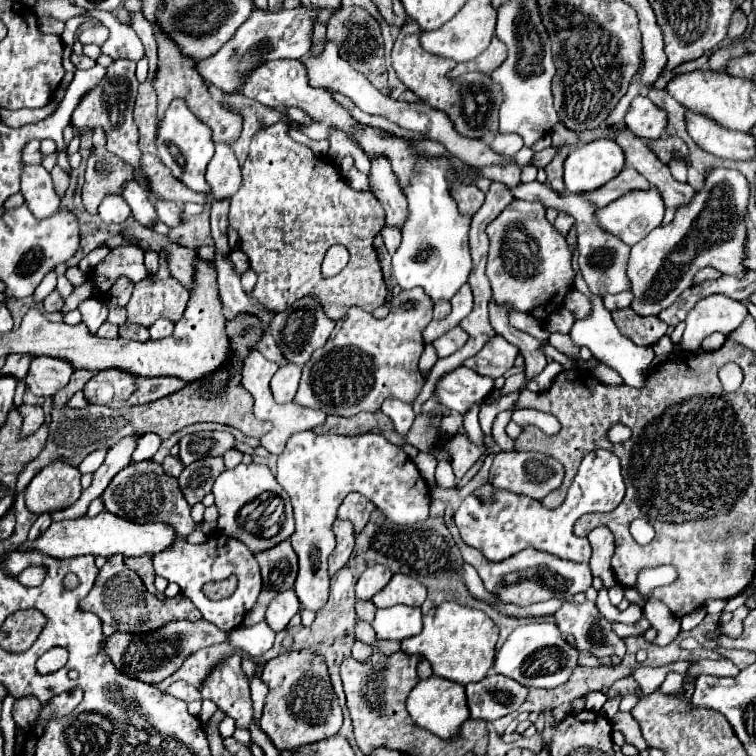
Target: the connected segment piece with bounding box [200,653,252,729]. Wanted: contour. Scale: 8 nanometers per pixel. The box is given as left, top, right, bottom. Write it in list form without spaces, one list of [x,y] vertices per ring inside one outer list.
[[[240,655],[222,659],[202,681],[200,695],[210,699],[222,709],[228,717],[236,721],[236,727],[248,729],[252,721],[252,699],[250,699],[250,681],[240,669]]]

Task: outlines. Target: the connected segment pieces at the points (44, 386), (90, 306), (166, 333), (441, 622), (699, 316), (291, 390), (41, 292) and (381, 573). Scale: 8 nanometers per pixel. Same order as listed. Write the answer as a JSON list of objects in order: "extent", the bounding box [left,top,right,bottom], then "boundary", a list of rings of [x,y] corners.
[{"extent":[26,357,72,395],"boundary":[[[36,357],[30,363],[30,371],[26,375],[26,387],[34,395],[54,395],[58,389],[66,387],[72,375],[72,365],[62,359],[52,357]]]},{"extent":[78,299,108,334],"boundary":[[[86,299],[80,303],[78,311],[82,313],[82,321],[91,334],[96,334],[108,317],[108,307],[104,299]]]},{"extent":[150,319,174,339],"boundary":[[[158,319],[152,327],[150,327],[150,339],[162,339],[162,337],[170,337],[174,331],[174,323],[168,319]]]},{"extent":[400,601,498,685],"boundary":[[[446,601],[430,609],[422,617],[422,621],[424,621],[422,633],[404,639],[400,643],[400,649],[406,655],[416,655],[416,653],[424,655],[432,665],[432,675],[456,681],[460,685],[468,685],[484,679],[484,675],[494,663],[496,641],[498,641],[498,627],[484,611],[464,607],[454,601]]]},{"extent":[682,295,748,351],"boundary":[[[710,295],[696,303],[696,307],[686,317],[686,331],[682,337],[682,347],[686,351],[696,351],[704,337],[720,331],[730,335],[746,319],[748,311],[742,301],[726,299],[724,295]]]},{"extent":[270,365,300,403],"boundary":[[[282,365],[276,375],[270,381],[272,395],[278,403],[288,403],[294,399],[298,391],[298,381],[300,381],[300,367],[298,365]]]},{"extent":[34,271,56,301],"boundary":[[[50,271],[50,273],[42,279],[42,283],[36,287],[36,291],[34,291],[34,299],[36,299],[36,301],[42,301],[54,287],[56,287],[56,273]]]},{"extent":[356,565,392,601],"boundary":[[[386,565],[368,567],[356,583],[356,597],[364,601],[372,599],[372,595],[378,593],[390,579],[392,579],[392,571]]]}]

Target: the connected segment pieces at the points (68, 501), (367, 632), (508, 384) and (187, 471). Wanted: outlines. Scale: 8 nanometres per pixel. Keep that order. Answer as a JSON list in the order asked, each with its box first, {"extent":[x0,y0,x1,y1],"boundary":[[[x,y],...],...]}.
[{"extent":[24,461,80,515],"boundary":[[[54,461],[32,479],[24,491],[24,499],[30,513],[42,515],[70,507],[78,501],[80,493],[80,471],[68,463]]]},{"extent":[354,621,376,645],"boundary":[[[366,621],[356,623],[356,631],[354,631],[354,635],[356,635],[356,639],[360,639],[362,643],[368,643],[368,645],[372,645],[372,643],[376,641],[376,633],[374,633],[372,625],[366,623]]]},{"extent":[502,373,524,395],"boundary":[[[516,373],[516,375],[512,375],[512,377],[508,377],[508,379],[504,381],[502,395],[508,395],[508,393],[512,393],[514,389],[518,389],[518,387],[522,387],[522,385],[524,385],[524,373]]]},{"extent":[178,457,226,505],"boundary":[[[206,457],[206,459],[194,461],[192,465],[186,465],[178,477],[178,483],[182,487],[182,493],[188,505],[200,503],[204,496],[212,491],[212,483],[224,469],[226,467],[222,457]]]}]

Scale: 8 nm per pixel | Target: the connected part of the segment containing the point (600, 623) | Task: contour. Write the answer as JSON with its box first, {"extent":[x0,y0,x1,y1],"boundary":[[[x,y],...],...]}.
{"extent":[554,599,626,659],"boundary":[[[568,599],[554,617],[562,633],[574,635],[578,651],[588,651],[598,659],[626,653],[624,641],[612,631],[612,625],[590,601],[576,605],[572,599]]]}

